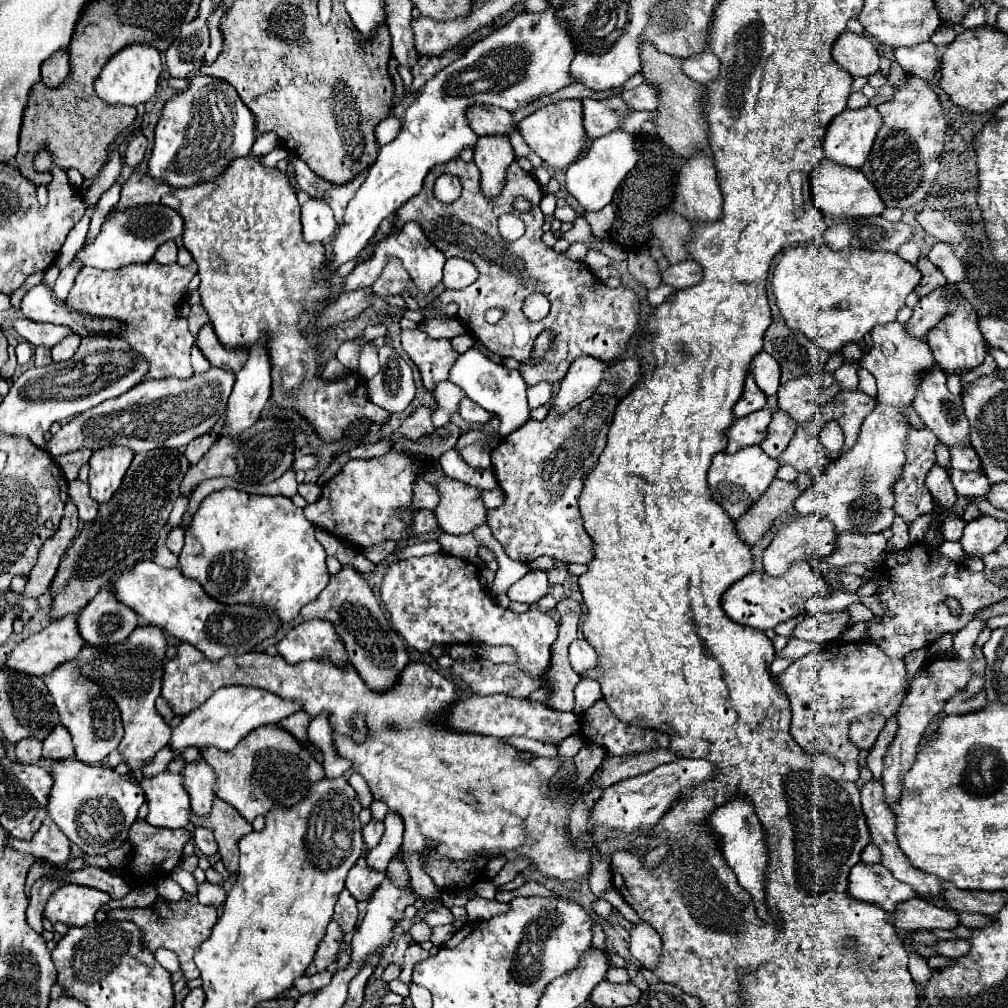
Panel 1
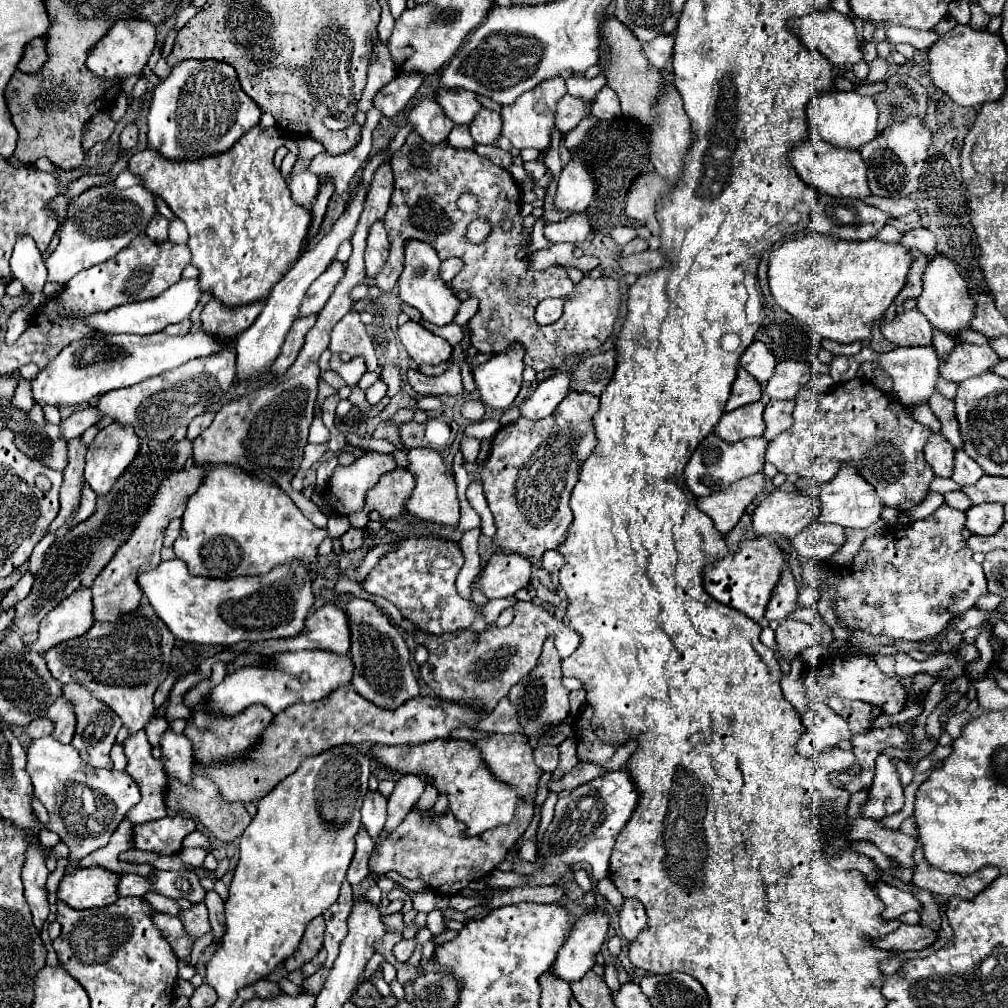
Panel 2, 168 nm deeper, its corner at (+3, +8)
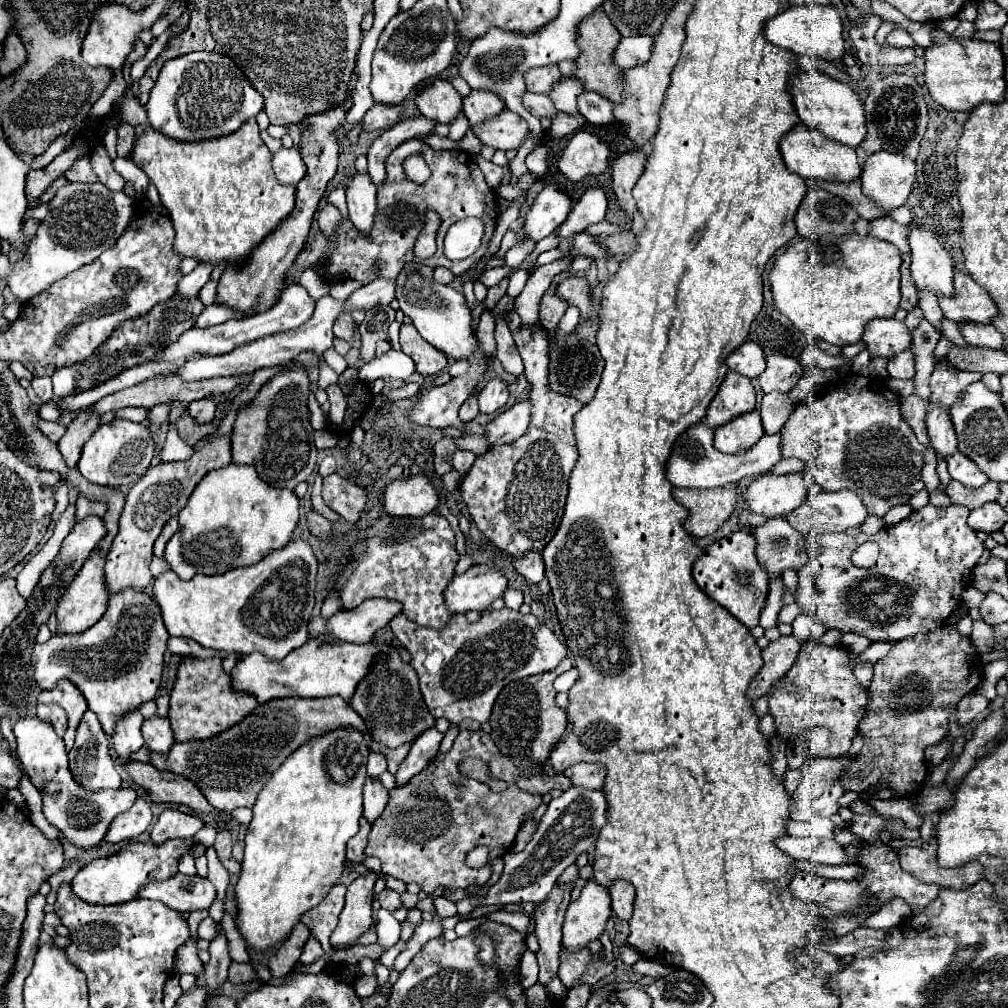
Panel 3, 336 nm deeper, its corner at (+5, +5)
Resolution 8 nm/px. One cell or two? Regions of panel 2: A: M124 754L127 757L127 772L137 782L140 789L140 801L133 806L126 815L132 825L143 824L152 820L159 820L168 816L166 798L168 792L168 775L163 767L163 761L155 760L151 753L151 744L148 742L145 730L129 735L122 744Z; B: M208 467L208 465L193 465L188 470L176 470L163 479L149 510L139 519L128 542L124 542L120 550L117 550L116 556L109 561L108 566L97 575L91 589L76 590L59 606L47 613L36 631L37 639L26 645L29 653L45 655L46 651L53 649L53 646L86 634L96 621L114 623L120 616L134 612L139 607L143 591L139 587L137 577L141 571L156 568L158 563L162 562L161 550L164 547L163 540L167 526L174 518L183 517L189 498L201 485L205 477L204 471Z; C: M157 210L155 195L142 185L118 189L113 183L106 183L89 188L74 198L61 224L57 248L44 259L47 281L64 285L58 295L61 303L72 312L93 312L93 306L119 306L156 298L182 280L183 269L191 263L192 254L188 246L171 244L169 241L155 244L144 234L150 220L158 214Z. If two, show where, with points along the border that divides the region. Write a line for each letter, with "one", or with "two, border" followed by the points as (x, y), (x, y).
A: one
B: two, border (90, 589), (92, 616), (96, 620)
C: two, border (143, 233), (137, 235), (112, 257), (101, 263), (81, 269), (64, 285)

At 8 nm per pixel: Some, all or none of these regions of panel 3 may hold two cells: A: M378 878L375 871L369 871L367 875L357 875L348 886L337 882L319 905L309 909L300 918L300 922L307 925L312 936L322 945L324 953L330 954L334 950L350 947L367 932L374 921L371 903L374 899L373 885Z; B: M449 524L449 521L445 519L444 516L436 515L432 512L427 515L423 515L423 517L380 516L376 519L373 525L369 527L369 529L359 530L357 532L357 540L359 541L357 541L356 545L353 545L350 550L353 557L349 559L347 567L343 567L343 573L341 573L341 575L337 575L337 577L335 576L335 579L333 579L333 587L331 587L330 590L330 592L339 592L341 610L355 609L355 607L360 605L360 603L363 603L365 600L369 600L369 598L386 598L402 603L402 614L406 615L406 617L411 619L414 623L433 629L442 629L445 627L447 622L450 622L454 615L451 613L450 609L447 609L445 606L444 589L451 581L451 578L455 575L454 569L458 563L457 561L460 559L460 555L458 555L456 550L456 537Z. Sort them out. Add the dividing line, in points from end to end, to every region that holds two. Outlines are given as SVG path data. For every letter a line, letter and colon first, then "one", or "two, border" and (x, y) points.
A: two, border (346, 886), (344, 904), (338, 915), (336, 925), (329, 935), (330, 944), (334, 949)
B: one

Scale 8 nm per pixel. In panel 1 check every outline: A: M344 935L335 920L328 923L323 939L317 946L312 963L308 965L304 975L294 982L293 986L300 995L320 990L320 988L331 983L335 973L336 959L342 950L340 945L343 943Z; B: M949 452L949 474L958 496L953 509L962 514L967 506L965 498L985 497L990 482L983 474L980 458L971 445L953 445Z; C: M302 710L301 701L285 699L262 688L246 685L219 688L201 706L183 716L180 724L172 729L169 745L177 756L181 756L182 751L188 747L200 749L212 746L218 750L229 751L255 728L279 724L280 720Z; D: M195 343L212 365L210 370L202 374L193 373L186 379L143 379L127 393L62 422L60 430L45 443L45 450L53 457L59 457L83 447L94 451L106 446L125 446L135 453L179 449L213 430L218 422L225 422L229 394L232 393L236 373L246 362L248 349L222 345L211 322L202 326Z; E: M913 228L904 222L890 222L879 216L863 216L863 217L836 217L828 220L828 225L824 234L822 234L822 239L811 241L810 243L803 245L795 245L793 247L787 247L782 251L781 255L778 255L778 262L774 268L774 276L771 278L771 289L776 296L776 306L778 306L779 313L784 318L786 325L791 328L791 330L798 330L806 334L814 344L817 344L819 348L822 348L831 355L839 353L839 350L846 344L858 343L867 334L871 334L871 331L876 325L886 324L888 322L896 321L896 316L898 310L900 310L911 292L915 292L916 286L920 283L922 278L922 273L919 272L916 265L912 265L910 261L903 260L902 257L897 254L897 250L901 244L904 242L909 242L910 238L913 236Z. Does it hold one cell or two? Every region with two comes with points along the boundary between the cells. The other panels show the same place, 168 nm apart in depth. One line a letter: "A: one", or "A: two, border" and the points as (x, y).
A: two, border (333, 968), (326, 968), (312, 975), (304, 975)
B: two, border (949, 469), (965, 470), (981, 470)
C: one
D: two, border (212, 366), (224, 367), (235, 374)
E: two, border (822, 238), (832, 249), (852, 247), (894, 251), (896, 253)

